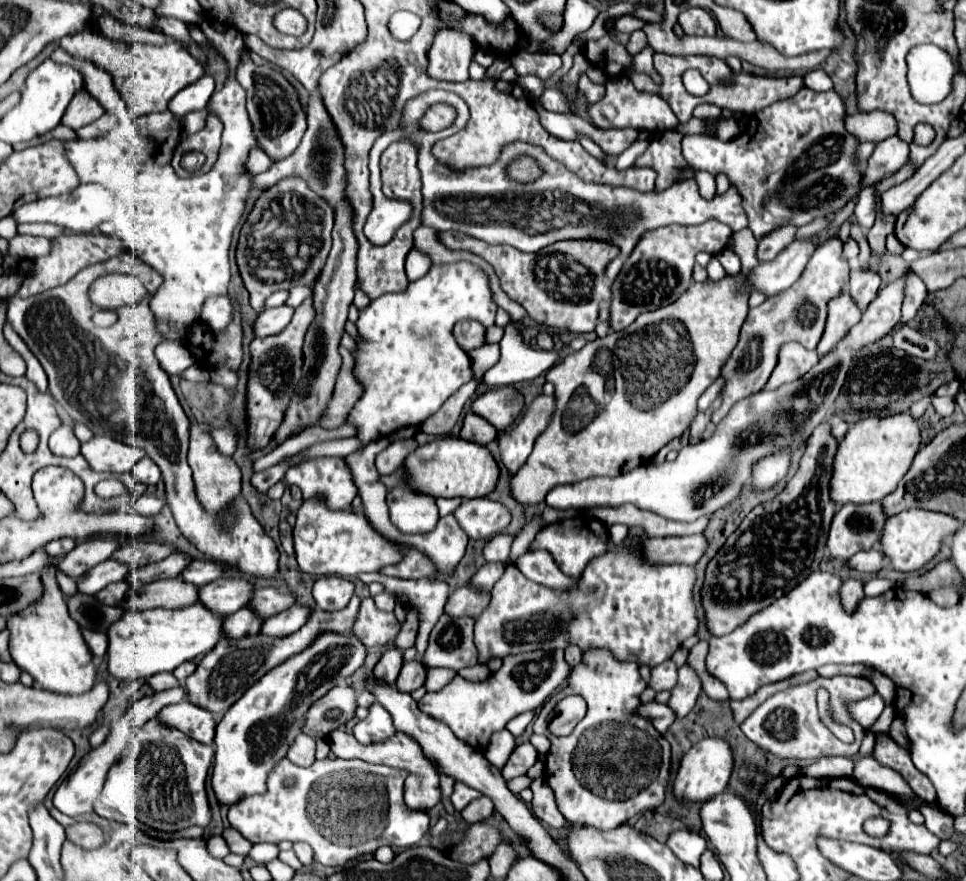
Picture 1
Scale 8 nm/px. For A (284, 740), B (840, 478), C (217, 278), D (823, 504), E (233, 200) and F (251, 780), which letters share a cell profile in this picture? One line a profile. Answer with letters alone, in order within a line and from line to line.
A F
B
C E
D

